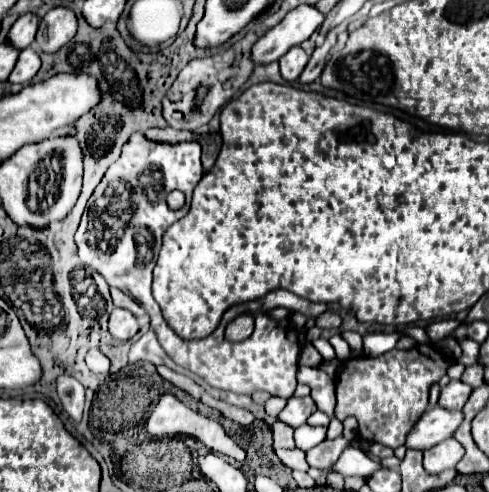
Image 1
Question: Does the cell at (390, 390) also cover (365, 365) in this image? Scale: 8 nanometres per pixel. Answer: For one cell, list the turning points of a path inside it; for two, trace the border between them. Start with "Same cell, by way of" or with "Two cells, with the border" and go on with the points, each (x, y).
Same cell, by way of (380, 395)

